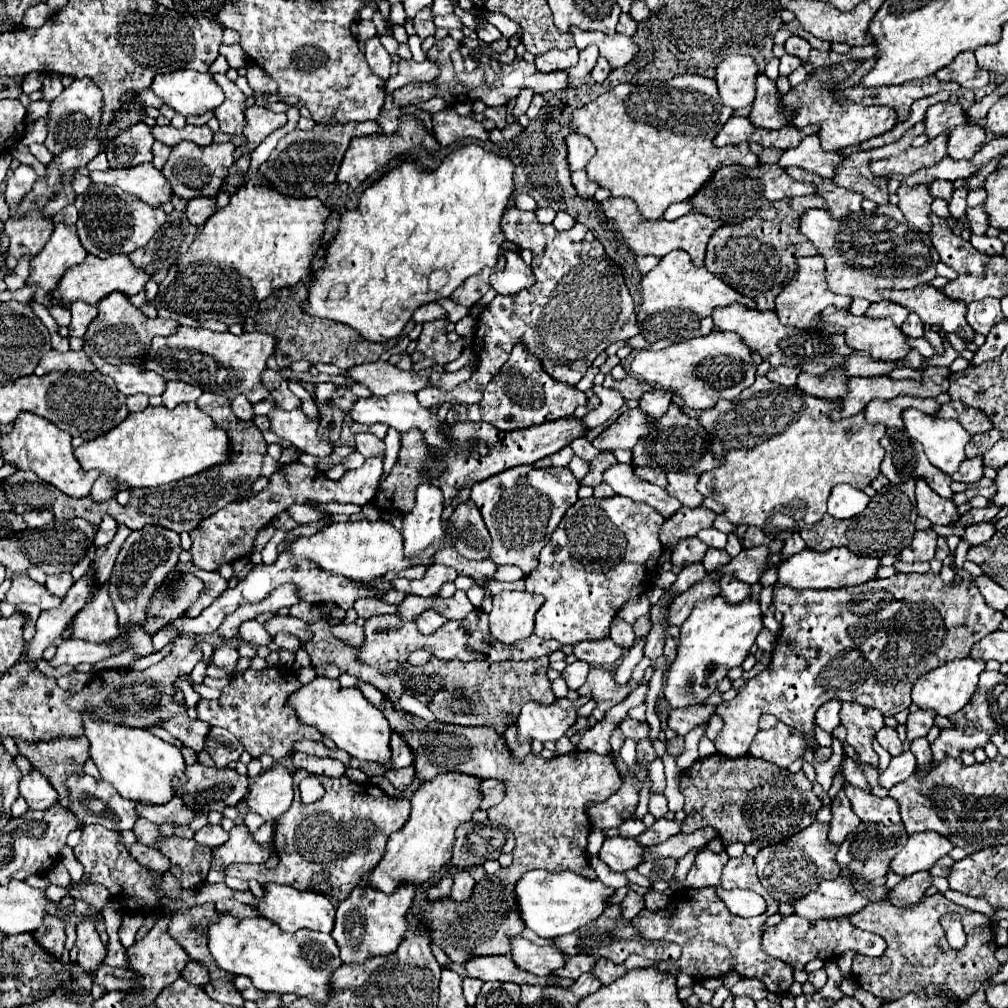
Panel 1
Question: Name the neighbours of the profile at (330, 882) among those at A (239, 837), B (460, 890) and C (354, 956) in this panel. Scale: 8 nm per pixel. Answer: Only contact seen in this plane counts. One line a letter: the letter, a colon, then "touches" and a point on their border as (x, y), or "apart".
A: touches (240, 863)
B: apart
C: touches (349, 893)

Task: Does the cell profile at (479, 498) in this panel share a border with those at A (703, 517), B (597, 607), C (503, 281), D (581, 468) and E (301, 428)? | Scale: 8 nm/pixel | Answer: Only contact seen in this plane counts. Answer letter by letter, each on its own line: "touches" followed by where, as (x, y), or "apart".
A: apart
B: touches (550, 536)
C: apart
D: touches (573, 474)
E: apart

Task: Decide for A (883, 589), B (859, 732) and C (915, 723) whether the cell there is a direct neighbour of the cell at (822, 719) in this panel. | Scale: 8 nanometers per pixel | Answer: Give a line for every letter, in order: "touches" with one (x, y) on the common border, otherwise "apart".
A: touches (821, 705)
B: touches (838, 713)
C: apart

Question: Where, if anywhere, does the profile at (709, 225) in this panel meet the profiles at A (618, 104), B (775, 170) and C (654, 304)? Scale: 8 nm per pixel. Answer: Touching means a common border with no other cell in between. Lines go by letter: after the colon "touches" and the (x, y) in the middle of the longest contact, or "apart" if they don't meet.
A: touches (637, 207)
B: touches (709, 216)
C: touches (685, 252)

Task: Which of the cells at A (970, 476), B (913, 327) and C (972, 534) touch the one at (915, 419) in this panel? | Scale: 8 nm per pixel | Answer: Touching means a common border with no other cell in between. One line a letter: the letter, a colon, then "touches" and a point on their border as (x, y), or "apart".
A: touches (958, 466)
B: apart
C: apart

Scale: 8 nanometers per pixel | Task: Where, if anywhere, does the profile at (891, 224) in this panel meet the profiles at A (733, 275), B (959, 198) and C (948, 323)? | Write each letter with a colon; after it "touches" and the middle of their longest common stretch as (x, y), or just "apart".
A: touches (803, 233)
B: apart
C: touches (898, 289)

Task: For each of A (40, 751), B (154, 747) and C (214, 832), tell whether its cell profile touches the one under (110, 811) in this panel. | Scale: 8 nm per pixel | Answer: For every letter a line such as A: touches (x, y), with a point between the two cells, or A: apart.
A: touches (68, 788)
B: touches (118, 792)
C: apart

